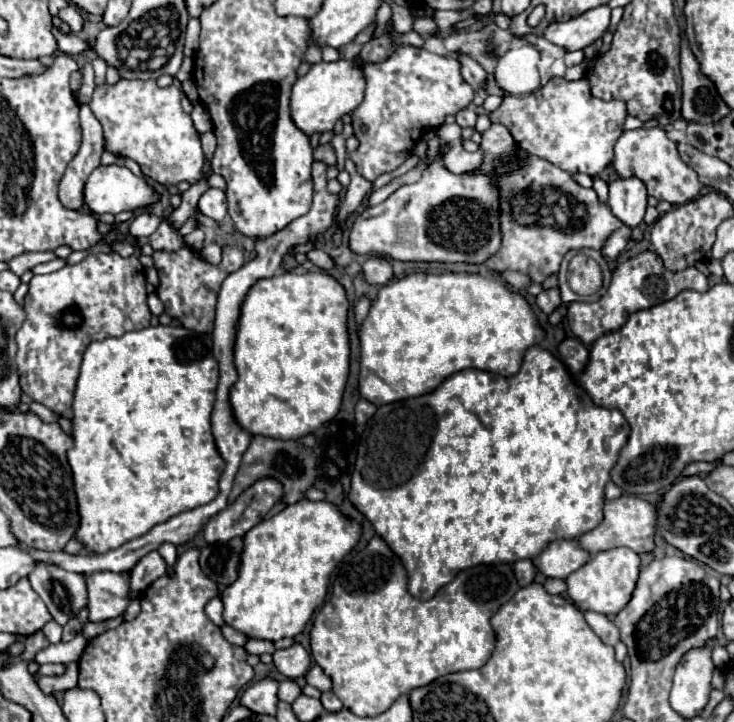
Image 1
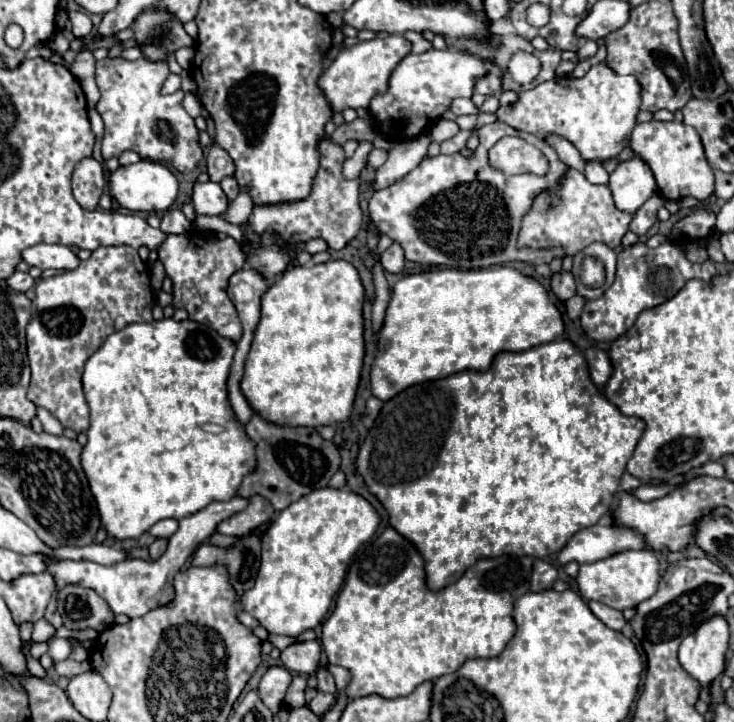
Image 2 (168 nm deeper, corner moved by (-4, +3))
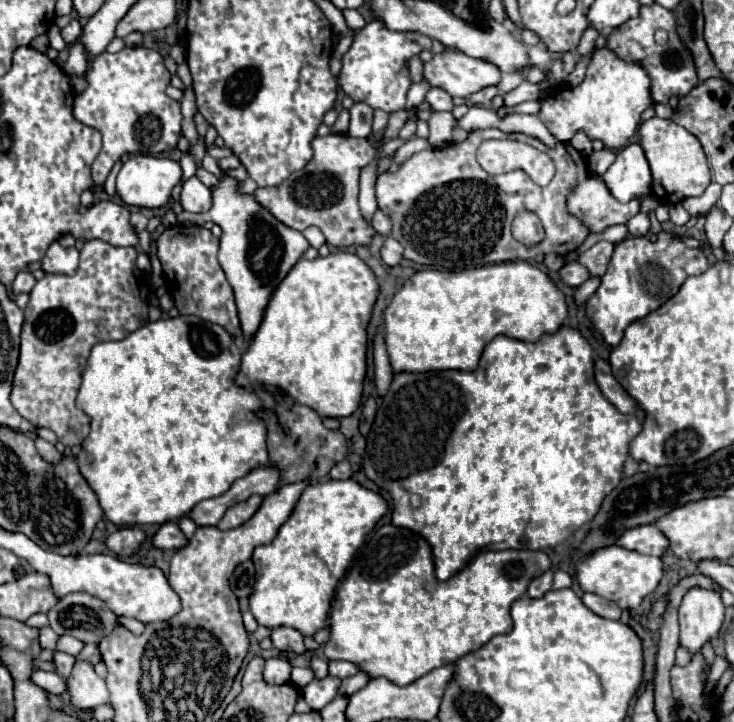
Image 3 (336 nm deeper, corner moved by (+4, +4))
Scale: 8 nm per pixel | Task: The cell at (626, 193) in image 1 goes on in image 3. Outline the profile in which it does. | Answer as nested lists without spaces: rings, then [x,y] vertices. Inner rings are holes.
[[[639,144],[625,146],[601,178],[619,202],[627,202],[635,196],[647,196],[653,182],[649,162]]]

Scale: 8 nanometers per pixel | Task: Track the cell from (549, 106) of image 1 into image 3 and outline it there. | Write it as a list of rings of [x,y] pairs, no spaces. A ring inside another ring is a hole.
[[[605,46],[593,52],[585,80],[579,86],[551,90],[551,94],[541,100],[539,118],[561,142],[569,142],[579,130],[583,130],[591,140],[601,140],[605,148],[619,150],[629,144],[629,138],[637,132],[643,110],[653,104],[651,78],[647,70],[637,62],[621,60]]]

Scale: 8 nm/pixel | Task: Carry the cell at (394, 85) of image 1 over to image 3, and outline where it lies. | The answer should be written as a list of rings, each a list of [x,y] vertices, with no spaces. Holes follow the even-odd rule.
[[[445,50],[435,54],[423,70],[423,76],[431,86],[447,90],[451,96],[469,98],[487,86],[497,86],[501,72],[495,64],[471,58],[459,50]]]

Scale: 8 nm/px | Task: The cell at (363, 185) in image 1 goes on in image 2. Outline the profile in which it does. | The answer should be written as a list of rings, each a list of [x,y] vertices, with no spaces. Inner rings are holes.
[[[419,135],[413,137],[411,141],[397,143],[393,149],[389,149],[389,159],[375,171],[373,189],[377,191],[385,189],[399,181],[403,175],[407,175],[411,169],[415,169],[425,157],[429,143],[431,143],[429,135]]]

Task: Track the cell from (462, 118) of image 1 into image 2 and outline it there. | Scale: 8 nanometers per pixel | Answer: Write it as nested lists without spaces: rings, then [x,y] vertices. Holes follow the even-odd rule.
[[[455,99],[451,103],[451,111],[455,115],[477,115],[479,109],[475,107],[475,103],[471,99]]]

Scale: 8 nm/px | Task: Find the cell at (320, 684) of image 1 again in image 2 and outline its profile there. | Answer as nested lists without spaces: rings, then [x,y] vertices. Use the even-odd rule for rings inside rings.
[[[325,665],[325,669],[333,675],[333,679],[335,679],[335,683],[337,683],[339,693],[343,693],[343,689],[347,687],[347,681],[351,679],[351,675],[347,673],[347,669],[343,669],[343,667],[335,667],[335,665]]]

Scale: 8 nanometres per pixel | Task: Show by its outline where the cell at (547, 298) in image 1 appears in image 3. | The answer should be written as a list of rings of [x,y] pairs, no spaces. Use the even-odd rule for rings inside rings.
[[[571,262],[571,264],[565,264],[561,270],[559,270],[559,276],[563,282],[567,282],[569,286],[581,286],[587,278],[591,278],[589,270],[579,264],[579,262]]]

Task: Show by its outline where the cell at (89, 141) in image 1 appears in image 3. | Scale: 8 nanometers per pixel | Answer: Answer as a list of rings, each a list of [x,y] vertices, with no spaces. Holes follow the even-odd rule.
[[[77,42],[77,44],[73,44],[73,46],[71,46],[69,58],[67,58],[67,62],[65,62],[63,70],[65,70],[67,74],[81,76],[81,74],[85,74],[85,68],[87,68],[87,52],[85,52],[83,44],[79,44],[79,42]]]

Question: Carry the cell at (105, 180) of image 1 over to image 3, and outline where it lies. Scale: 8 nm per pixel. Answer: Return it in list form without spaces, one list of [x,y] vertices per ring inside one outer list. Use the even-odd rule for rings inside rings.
[[[135,154],[119,170],[119,176],[117,176],[117,194],[129,206],[161,208],[161,206],[165,206],[169,202],[171,192],[181,182],[181,178],[183,178],[183,172],[181,172],[179,162],[175,162],[171,158],[155,158],[155,156]]]

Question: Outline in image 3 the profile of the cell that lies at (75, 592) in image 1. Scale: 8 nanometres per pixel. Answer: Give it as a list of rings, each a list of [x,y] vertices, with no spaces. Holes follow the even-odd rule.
[[[85,592],[63,596],[55,608],[49,610],[49,622],[59,636],[69,634],[85,644],[99,644],[101,638],[119,626],[119,618],[99,598]]]

